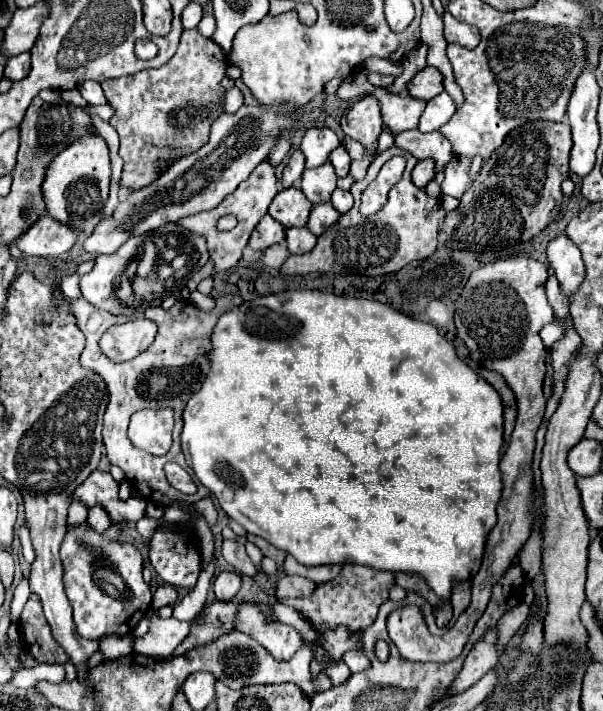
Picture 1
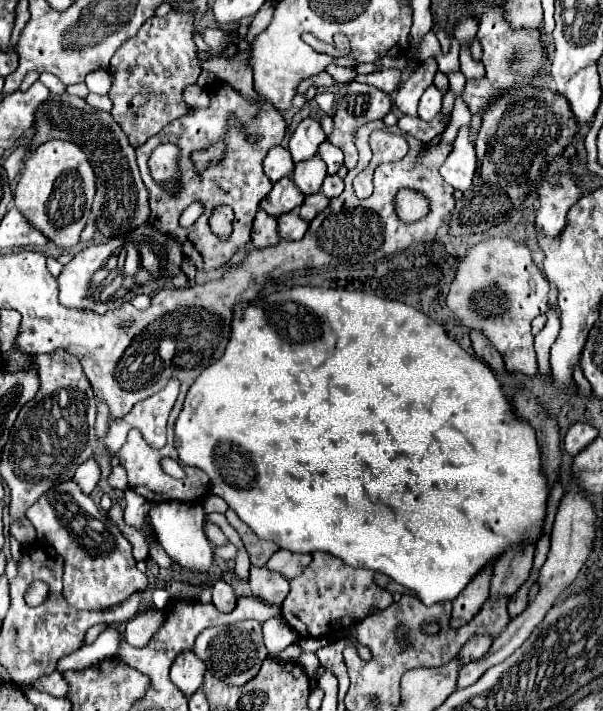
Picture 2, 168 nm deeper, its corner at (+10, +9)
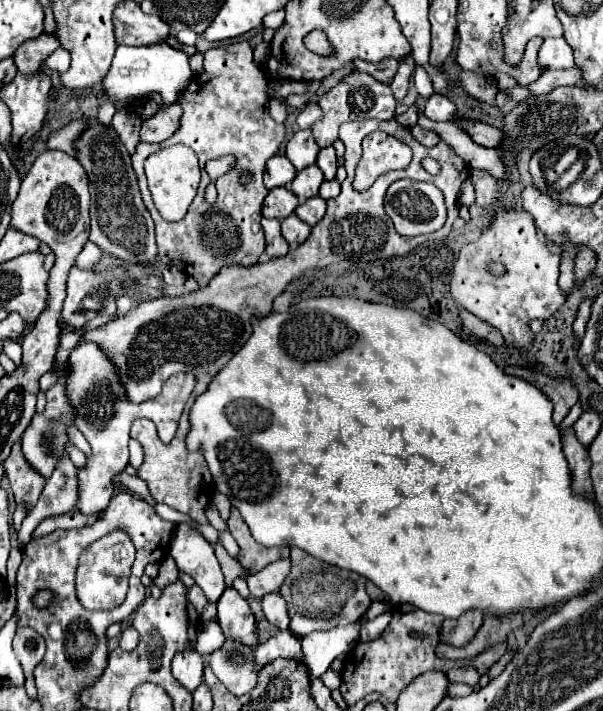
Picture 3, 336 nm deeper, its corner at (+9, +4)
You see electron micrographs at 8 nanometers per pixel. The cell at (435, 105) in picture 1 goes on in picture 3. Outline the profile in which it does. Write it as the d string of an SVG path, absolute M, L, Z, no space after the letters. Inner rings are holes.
M433 93L427 103L423 113L431 119L431 121L449 121L449 117L455 113L455 105L441 93Z

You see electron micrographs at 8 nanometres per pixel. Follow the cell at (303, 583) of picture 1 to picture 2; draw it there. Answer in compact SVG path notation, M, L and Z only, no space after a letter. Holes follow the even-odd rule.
M252 566L250 568L250 588L256 598L268 604L280 606L288 594L288 580L282 574L278 576L278 572L272 572L268 568Z

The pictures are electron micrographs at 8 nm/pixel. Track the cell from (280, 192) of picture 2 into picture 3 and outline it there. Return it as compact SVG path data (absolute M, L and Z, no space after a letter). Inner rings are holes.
M275 187L269 191L265 203L263 203L263 215L273 219L285 219L297 209L299 201L293 191L285 187Z

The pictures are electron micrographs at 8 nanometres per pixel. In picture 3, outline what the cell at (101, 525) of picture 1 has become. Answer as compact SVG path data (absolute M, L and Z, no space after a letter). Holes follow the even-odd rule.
M135 439L129 441L129 451L131 451L129 465L131 465L131 467L139 467L139 465L143 463L143 449L141 449L141 445L139 445Z

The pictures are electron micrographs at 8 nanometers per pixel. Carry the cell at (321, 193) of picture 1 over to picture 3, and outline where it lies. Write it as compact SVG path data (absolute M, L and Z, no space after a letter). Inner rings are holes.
M309 165L301 171L297 171L293 183L291 183L291 191L299 197L299 201L307 201L309 197L319 195L319 187L323 183L323 173L317 165Z

